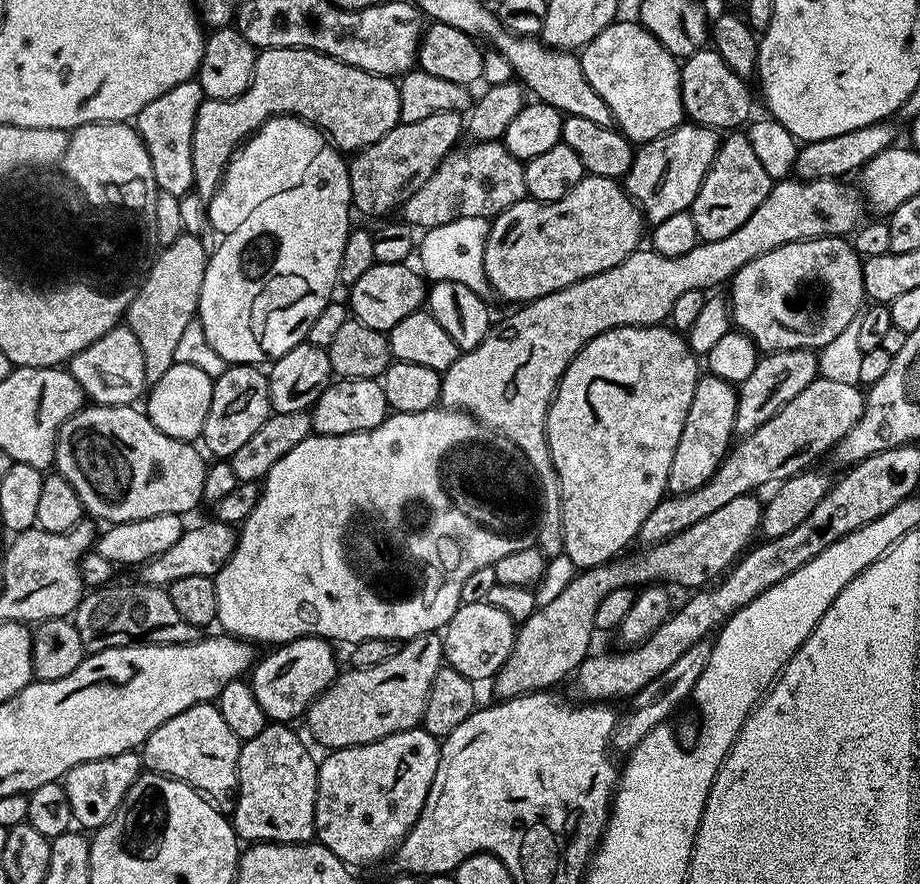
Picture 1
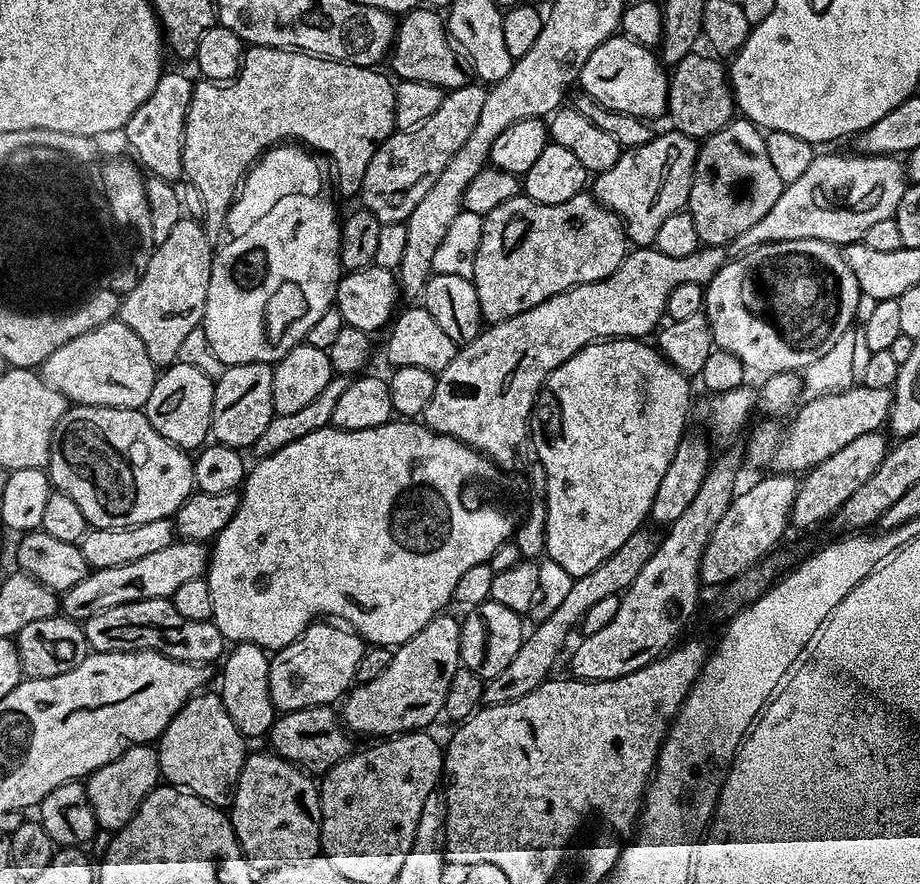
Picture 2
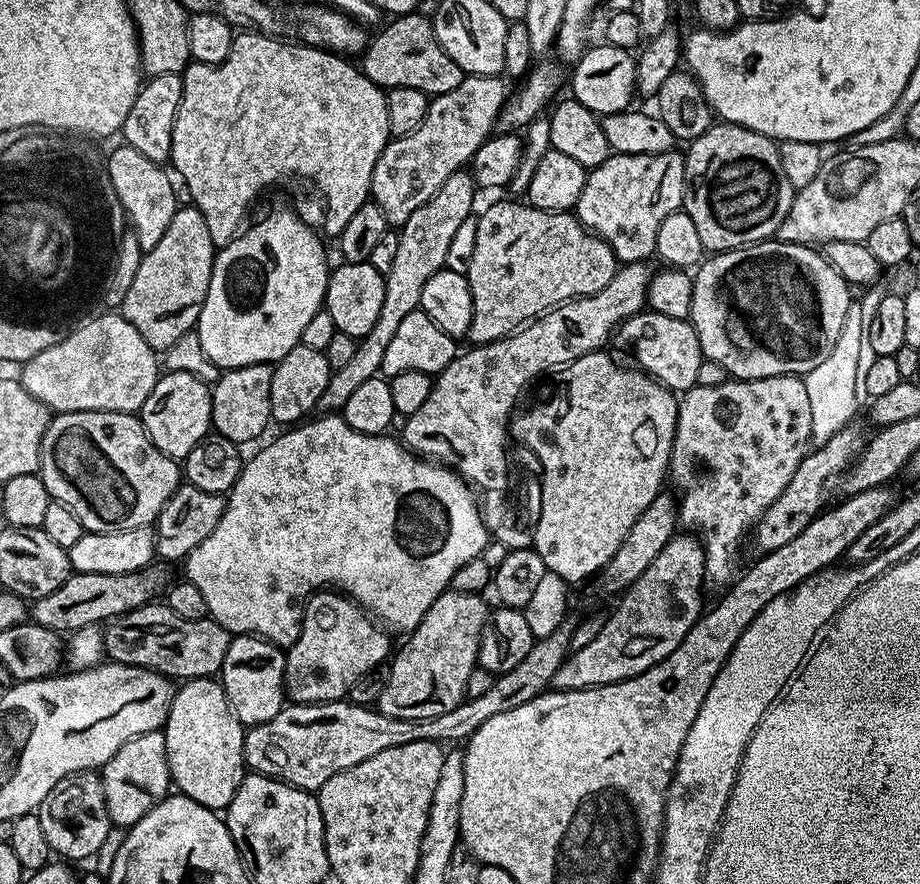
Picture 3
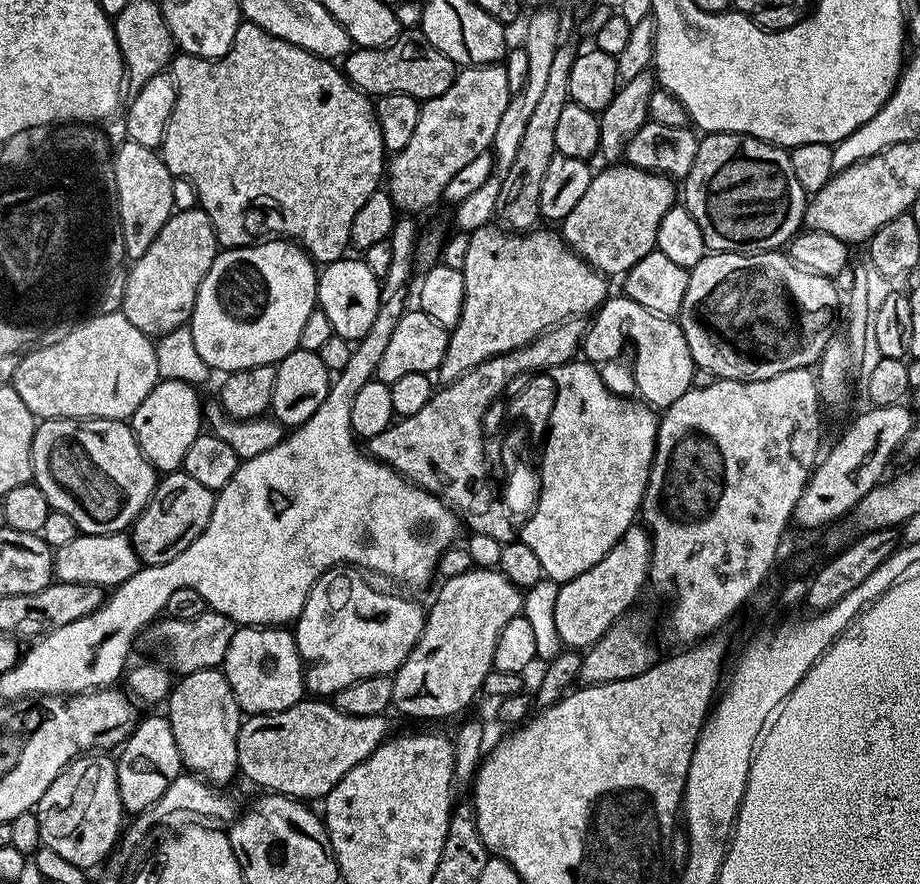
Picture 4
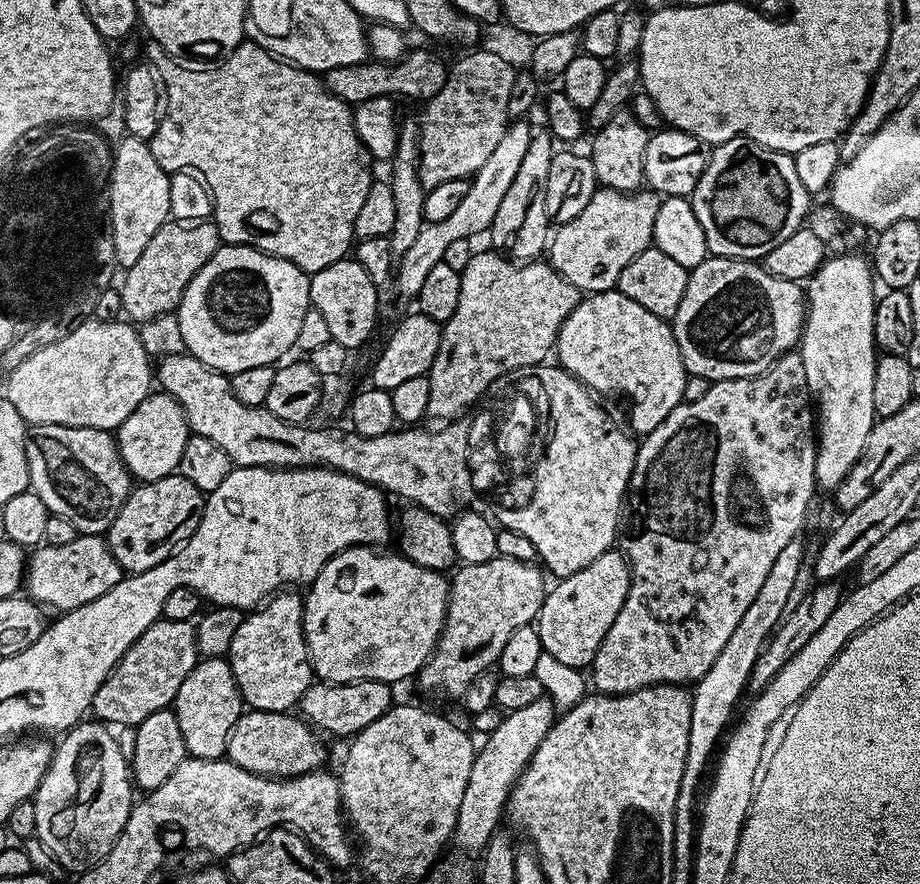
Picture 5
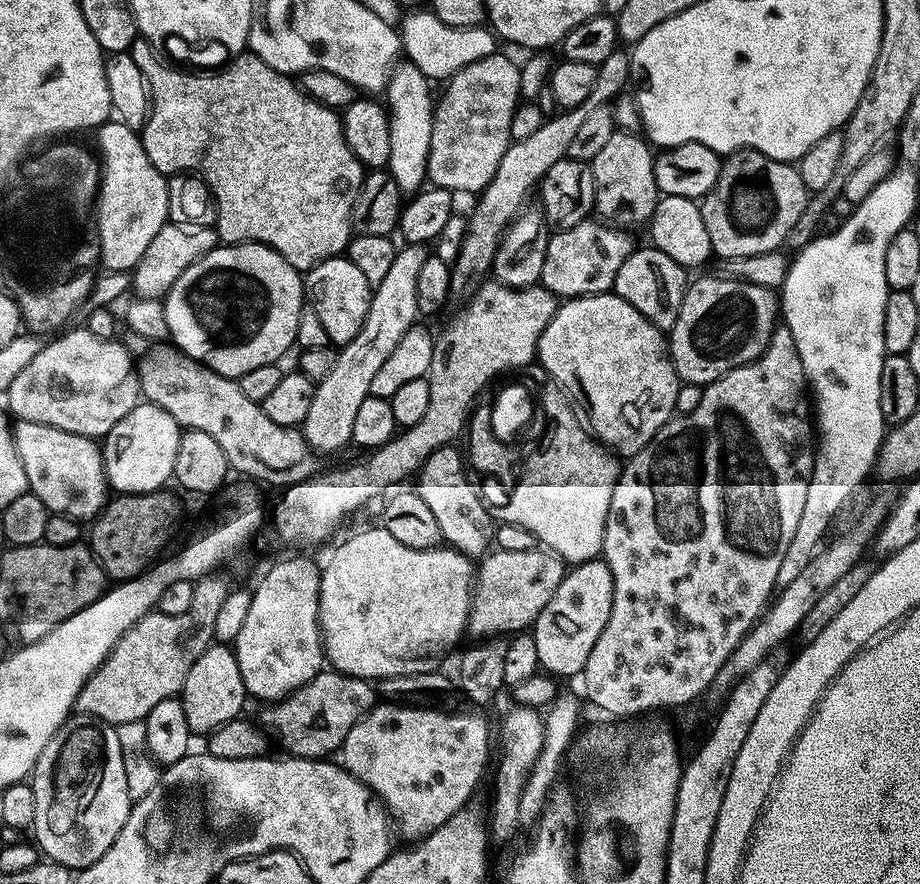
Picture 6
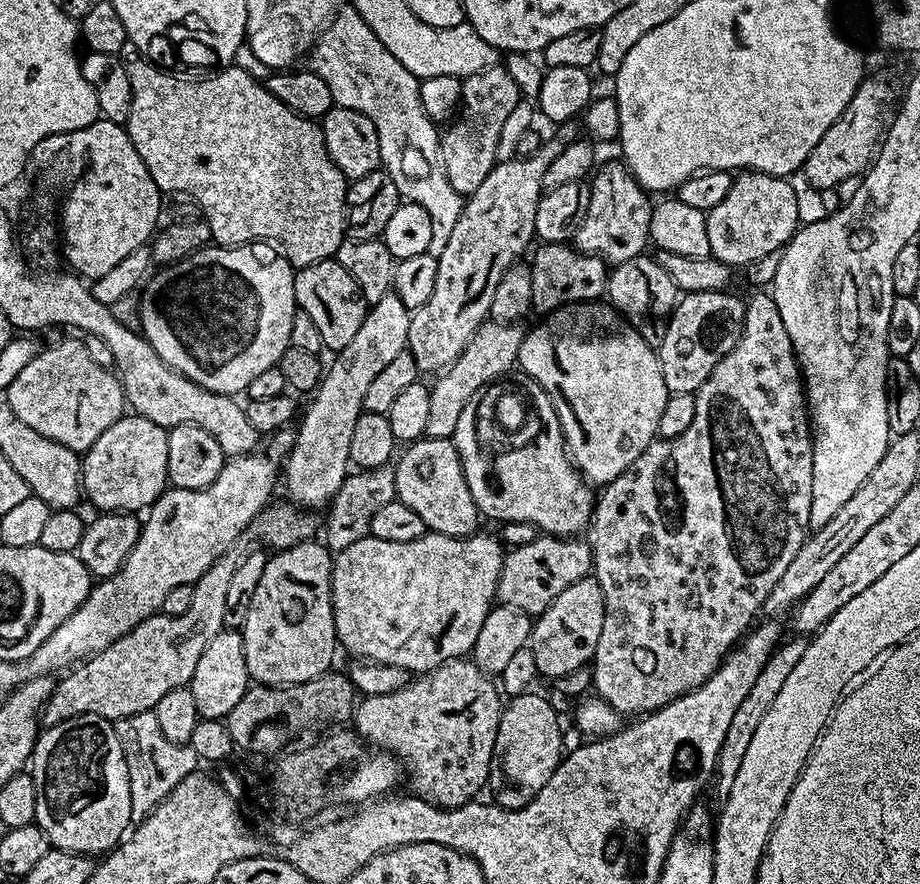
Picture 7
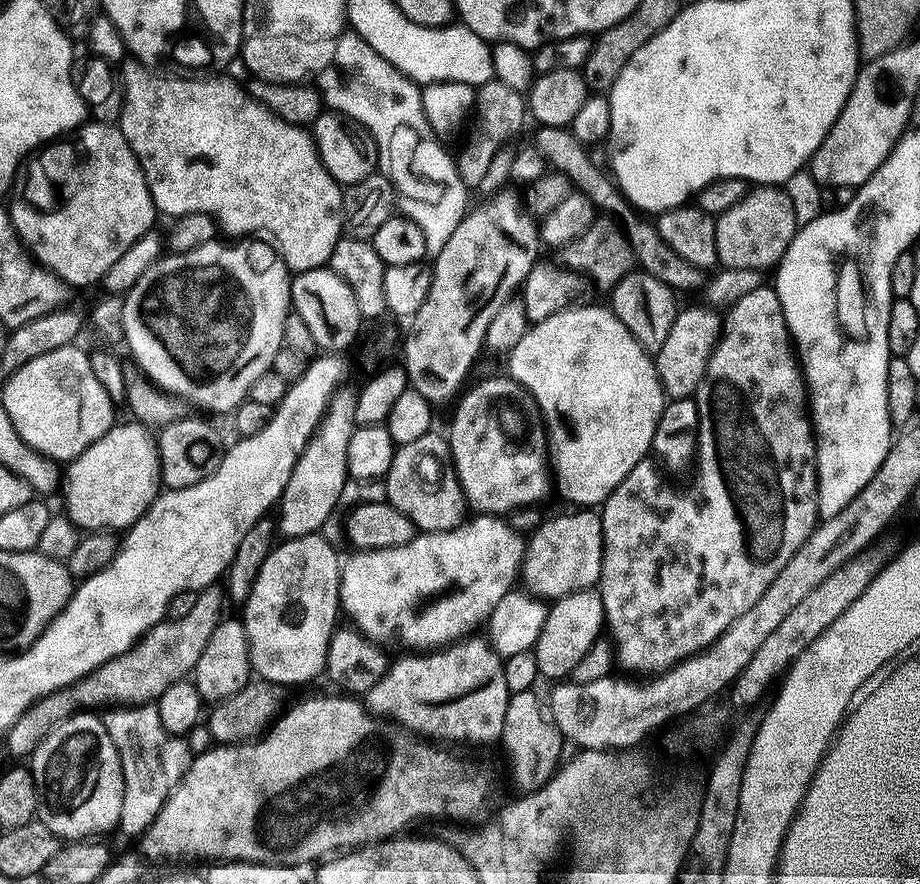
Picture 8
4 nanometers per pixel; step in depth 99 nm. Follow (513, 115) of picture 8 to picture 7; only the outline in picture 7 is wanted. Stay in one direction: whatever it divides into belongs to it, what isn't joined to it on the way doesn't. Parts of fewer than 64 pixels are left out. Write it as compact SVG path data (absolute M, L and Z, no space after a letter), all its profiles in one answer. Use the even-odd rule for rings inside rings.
M504 66L487 68L464 80L460 111L455 119L443 129L440 137L446 178L450 186L454 186L454 190L461 196L465 198L471 196L474 190L478 190L478 186L482 186L482 182L486 182L486 174L490 174L490 170L498 163L496 155L498 154L498 138L502 138L502 126L510 118L514 108L521 103L522 91Z

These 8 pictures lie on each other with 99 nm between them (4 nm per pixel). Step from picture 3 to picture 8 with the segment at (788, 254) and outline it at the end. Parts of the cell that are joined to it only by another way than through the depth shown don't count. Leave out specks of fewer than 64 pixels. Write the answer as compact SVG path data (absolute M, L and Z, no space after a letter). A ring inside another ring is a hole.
M708 306L701 307L681 307L674 318L674 326L670 326L670 334L666 334L666 342L662 342L662 350L654 354L656 373L669 401L686 399L695 393L719 339L722 330L721 313Z

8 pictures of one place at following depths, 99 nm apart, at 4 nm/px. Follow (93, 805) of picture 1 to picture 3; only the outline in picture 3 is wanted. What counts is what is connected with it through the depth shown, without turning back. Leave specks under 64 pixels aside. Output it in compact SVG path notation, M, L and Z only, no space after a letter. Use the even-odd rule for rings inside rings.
M163 731L147 732L122 746L102 769L106 808L113 825L127 830L143 818L151 808L169 795L172 775L168 769L166 738Z

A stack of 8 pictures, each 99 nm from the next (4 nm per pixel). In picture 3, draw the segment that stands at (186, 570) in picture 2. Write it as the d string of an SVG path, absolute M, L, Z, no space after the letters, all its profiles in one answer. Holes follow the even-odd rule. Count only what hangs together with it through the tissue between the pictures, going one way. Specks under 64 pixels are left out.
M153 562L147 568L130 574L73 572L54 593L31 601L31 623L48 627L59 634L68 634L78 628L91 628L111 622L130 610L142 607L143 604L153 603L157 599L156 592L165 591L169 580L168 572L163 567L167 568L163 563Z

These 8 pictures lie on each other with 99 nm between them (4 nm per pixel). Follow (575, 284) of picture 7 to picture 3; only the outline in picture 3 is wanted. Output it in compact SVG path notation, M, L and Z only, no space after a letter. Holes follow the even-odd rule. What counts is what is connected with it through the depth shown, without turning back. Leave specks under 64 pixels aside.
M683 151L662 154L613 154L602 166L588 172L588 180L575 211L581 222L604 237L616 252L617 261L647 261L656 250L658 226L670 214L684 208L688 191L688 165Z

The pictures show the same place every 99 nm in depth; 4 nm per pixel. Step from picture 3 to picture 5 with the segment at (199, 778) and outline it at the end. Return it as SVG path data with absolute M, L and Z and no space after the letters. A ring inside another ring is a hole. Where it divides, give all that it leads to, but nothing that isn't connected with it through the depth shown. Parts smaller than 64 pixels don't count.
M204 658L186 674L174 701L178 726L182 729L184 750L198 760L218 760L225 755L232 727L242 713L240 688L232 676L227 659Z

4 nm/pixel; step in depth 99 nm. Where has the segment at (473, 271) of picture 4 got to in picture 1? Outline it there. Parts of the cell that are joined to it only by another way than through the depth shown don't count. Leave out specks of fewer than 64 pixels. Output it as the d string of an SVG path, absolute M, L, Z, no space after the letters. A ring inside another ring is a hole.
M585 175L584 179L578 181L578 183L562 198L547 202L525 198L517 202L514 206L510 206L506 210L499 212L488 225L488 237L484 243L484 273L488 279L489 289L491 289L493 293L496 291L502 299L509 300L509 302L512 303L512 306L519 306L529 300L542 298L546 294L554 294L558 290L562 290L574 282L585 280L594 274L605 272L614 266L618 266L618 262L622 262L631 252L635 252L641 247L640 220L642 224L642 212L634 203L634 200L631 200L627 195L631 196L615 179L613 179L613 177Z

